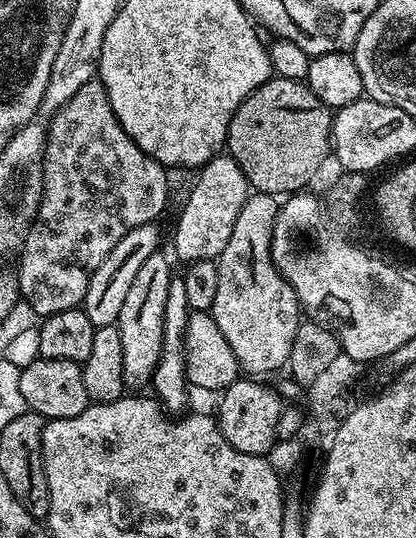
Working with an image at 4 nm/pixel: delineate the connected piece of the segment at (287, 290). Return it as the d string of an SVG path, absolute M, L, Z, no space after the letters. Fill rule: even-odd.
M249 193L242 212L238 212L238 220L234 220L234 232L230 232L226 248L215 259L218 292L210 313L214 324L222 328L226 344L238 356L241 371L248 376L264 376L260 374L272 374L287 367L290 348L294 348L294 336L302 321L302 307L294 288L272 263L272 229L277 209L277 195Z

